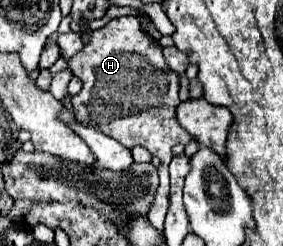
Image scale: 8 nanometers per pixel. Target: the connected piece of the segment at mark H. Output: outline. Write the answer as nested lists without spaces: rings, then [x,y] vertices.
[[[137,16],[113,18],[99,30],[85,26],[83,34],[87,36],[83,50],[69,60],[69,70],[83,82],[83,90],[71,98],[77,120],[115,138],[127,148],[143,146],[159,158],[159,188],[147,218],[153,220],[157,230],[163,230],[169,207],[171,148],[175,144],[187,146],[193,140],[175,120],[175,106],[181,102],[177,94],[179,76],[165,64],[161,48],[153,46],[141,32]]]

